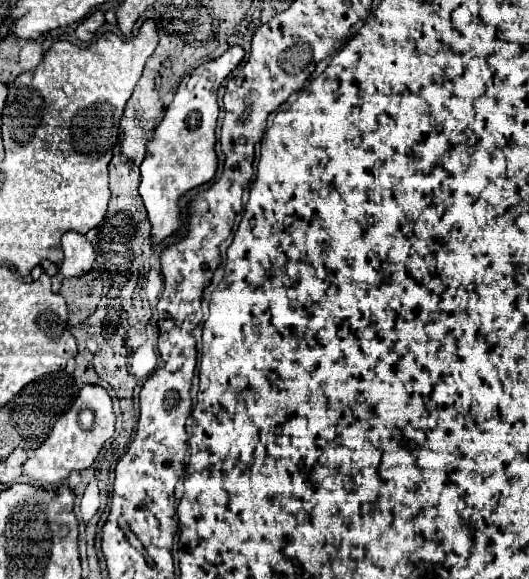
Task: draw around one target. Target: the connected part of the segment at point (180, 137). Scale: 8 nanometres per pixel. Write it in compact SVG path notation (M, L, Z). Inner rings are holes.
M232 47L224 55L214 61L202 63L192 73L192 85L188 79L180 83L174 101L164 111L164 119L154 129L154 135L148 143L146 159L140 165L142 181L140 181L140 197L148 211L150 221L150 241L152 245L160 245L164 239L172 237L180 227L180 199L194 187L204 185L214 179L218 169L218 157L214 151L216 145L216 119L218 119L218 103L216 91L220 83L234 71L244 59L242 47Z

